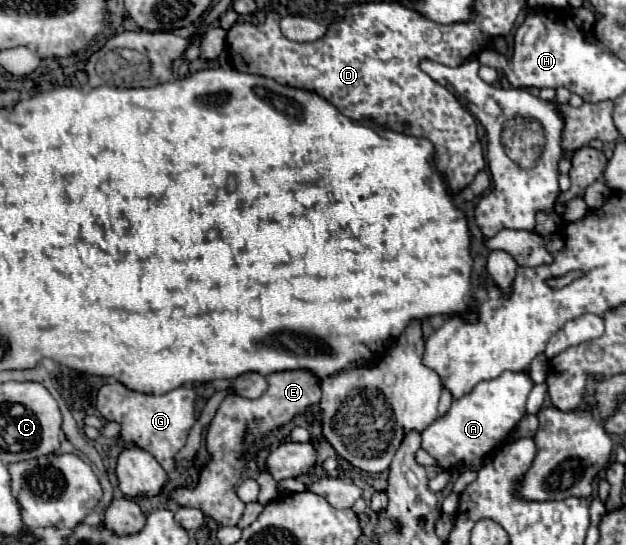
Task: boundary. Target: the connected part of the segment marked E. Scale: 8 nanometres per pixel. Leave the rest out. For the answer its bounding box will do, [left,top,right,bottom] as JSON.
[171,371,321,525]

